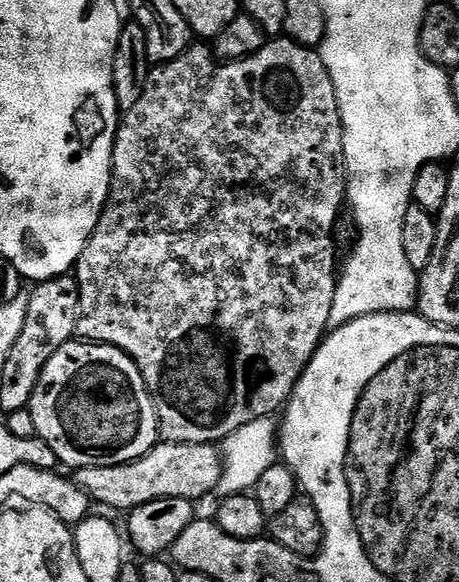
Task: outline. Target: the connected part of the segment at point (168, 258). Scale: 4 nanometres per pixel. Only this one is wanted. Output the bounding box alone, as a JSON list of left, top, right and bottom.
[76,38,346,444]

